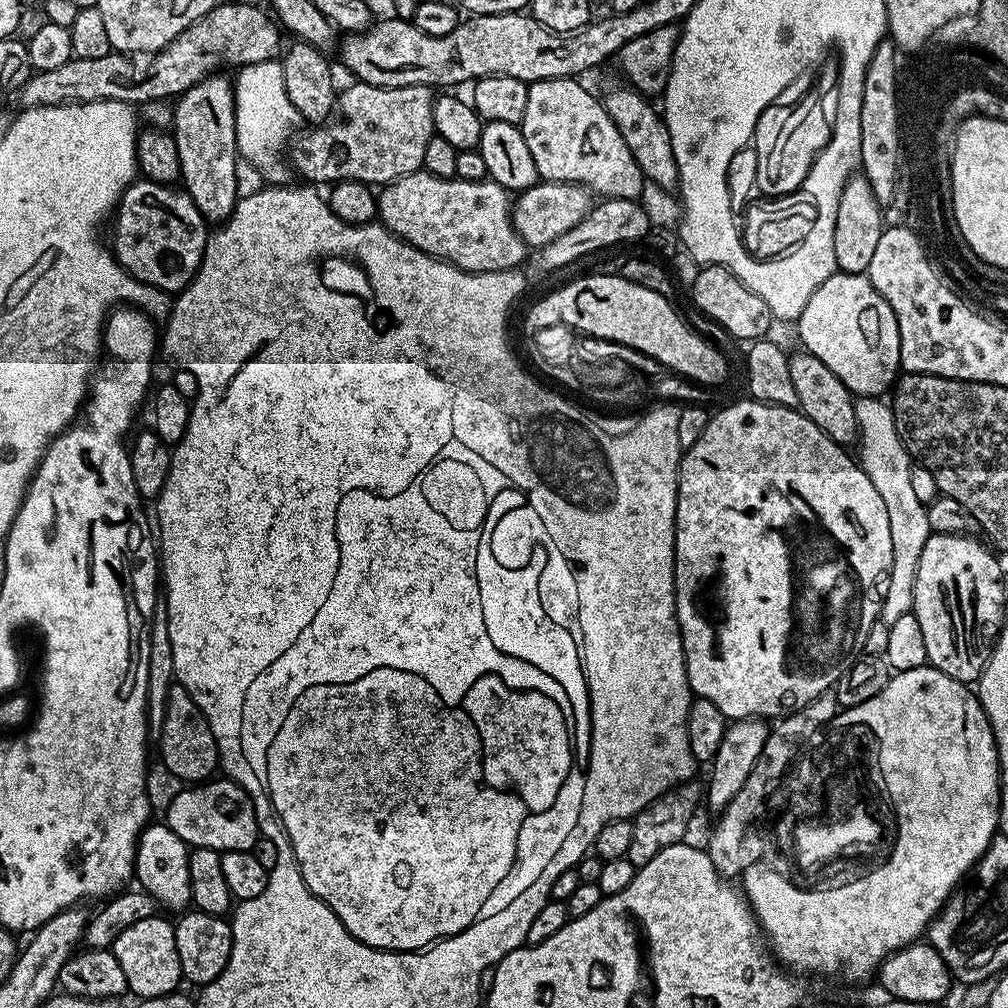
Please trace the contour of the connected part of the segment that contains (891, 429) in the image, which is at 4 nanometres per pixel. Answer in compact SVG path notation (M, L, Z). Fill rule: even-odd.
M861 396L856 400L858 414L858 463L864 469L866 478L874 482L874 490L882 497L886 505L886 514L890 521L890 542L894 542L894 554L890 566L890 586L886 590L886 598L882 601L880 619L893 624L902 614L912 611L912 595L914 594L914 578L918 570L918 558L922 554L922 546L926 546L929 536L933 535L928 521L928 509L918 502L914 494L910 474L914 461L909 456L906 446L896 429L896 419L892 417L891 407L883 399L874 396Z

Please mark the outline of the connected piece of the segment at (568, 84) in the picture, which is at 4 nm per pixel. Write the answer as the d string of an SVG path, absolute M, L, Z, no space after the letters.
M576 78L562 80L534 80L528 84L526 98L526 114L519 124L522 135L526 138L526 147L534 158L534 166L538 170L541 181L557 180L563 184L579 184L589 193L600 198L613 200L639 201L640 191L646 188L646 181L638 162L634 162L634 154L626 150L626 142L622 142L622 134L618 134L618 126L606 114L603 103L596 100L580 85Z

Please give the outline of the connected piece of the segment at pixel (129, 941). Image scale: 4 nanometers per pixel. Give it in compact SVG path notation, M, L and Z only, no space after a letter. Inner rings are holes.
M157 914L142 922L134 922L134 926L126 926L110 949L118 958L118 966L122 966L122 974L126 974L128 992L136 998L149 1000L165 996L177 991L182 984L178 946L174 946L174 924L171 919L163 920L162 916Z

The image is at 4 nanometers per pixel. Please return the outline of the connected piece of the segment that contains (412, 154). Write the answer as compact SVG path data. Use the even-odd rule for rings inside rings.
M354 82L344 89L337 97L337 107L334 119L325 125L315 125L303 135L297 133L290 141L287 151L289 165L304 176L312 184L340 183L346 180L361 181L369 186L383 186L408 176L412 172L423 169L426 142L434 135L432 123L433 89L426 86L382 86L368 85L364 82Z

